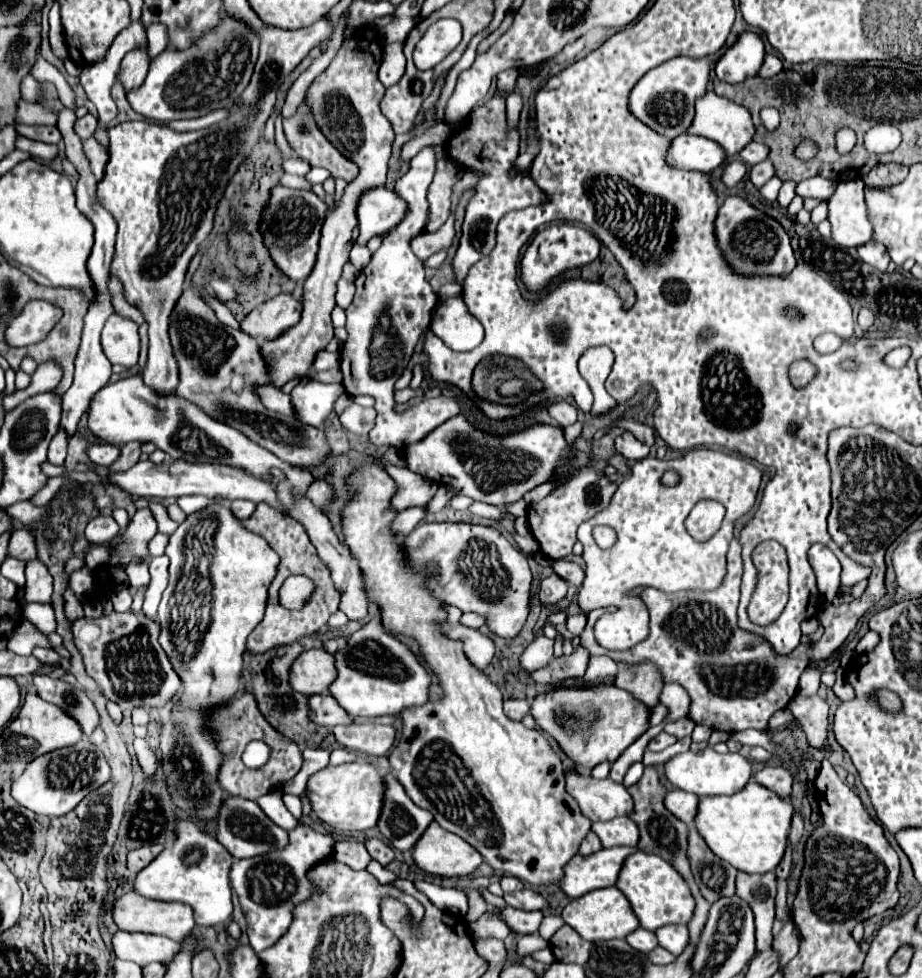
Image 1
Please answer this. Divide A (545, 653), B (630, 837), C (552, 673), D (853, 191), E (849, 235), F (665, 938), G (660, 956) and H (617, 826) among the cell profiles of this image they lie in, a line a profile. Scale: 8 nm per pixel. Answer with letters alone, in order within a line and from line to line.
A
B H
C
D E
F
G

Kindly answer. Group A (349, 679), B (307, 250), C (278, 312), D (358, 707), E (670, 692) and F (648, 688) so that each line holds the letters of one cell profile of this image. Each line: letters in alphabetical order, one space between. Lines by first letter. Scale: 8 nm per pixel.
A D
B
C
E
F

